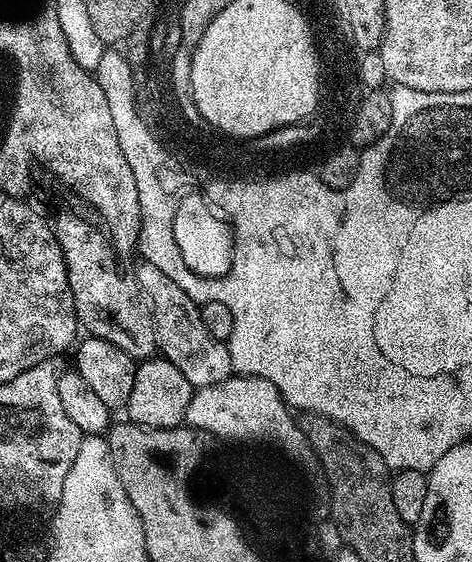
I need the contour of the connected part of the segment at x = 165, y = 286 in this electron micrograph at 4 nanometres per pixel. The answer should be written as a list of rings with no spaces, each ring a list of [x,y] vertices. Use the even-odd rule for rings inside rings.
[[[143,260],[134,269],[140,284],[140,290],[151,307],[156,326],[158,353],[162,357],[169,359],[184,374],[185,380],[189,380],[189,384],[193,388],[208,386],[209,384],[221,384],[221,380],[232,377],[233,371],[227,344],[226,342],[217,341],[213,336],[209,336],[209,332],[205,329],[205,324],[201,320],[200,303],[193,301],[185,292],[181,292],[181,288],[177,288],[175,278],[172,275],[167,275],[165,272],[167,270],[163,266],[154,266]]]

